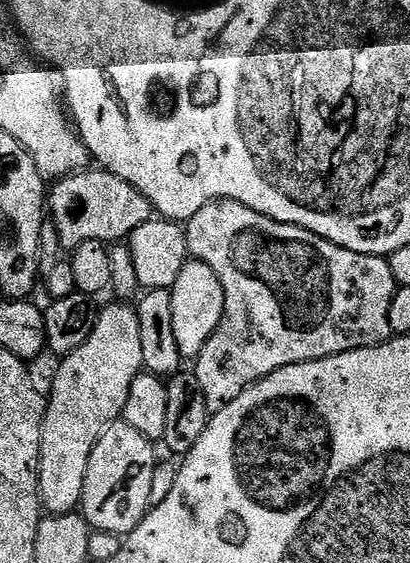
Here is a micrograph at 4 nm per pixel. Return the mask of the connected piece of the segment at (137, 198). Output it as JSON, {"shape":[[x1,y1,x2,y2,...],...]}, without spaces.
{"shape":[[82,171,62,177,52,186,47,197,47,209,59,231,61,248,65,251,78,249,88,241,121,243,130,237,135,227,154,220,153,204,131,183,119,179,114,173]]}

